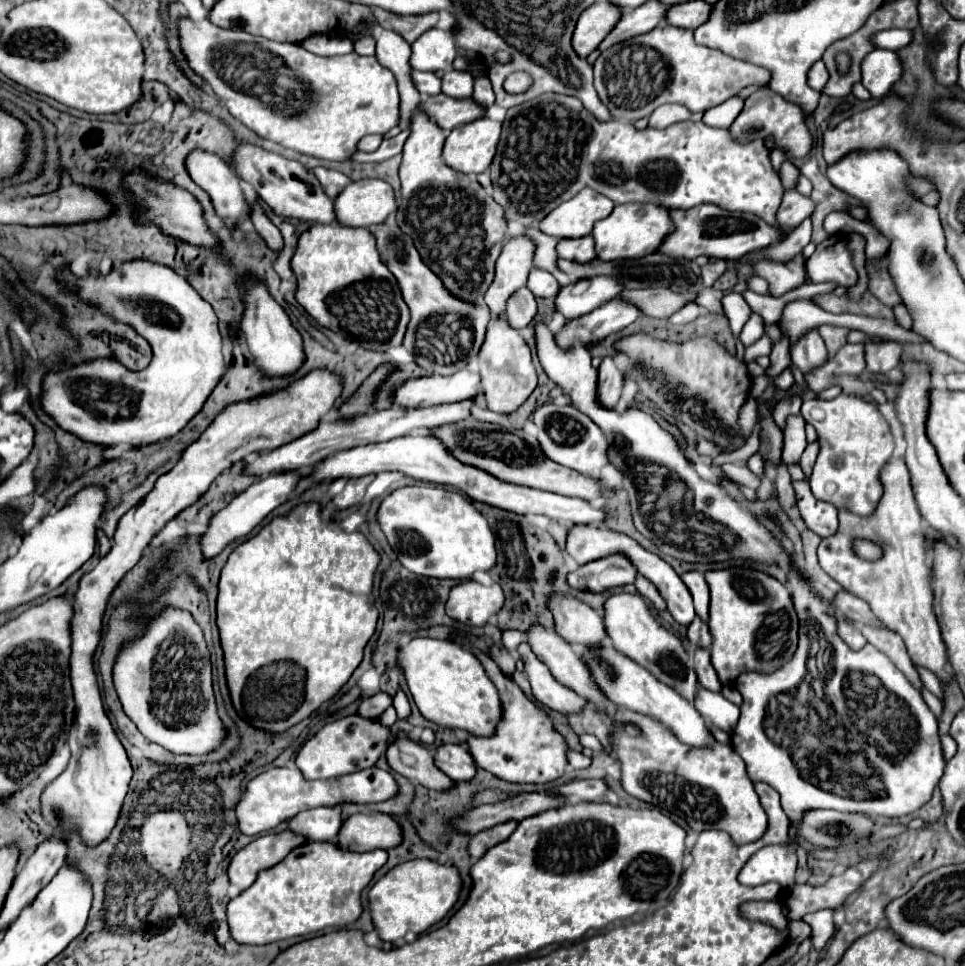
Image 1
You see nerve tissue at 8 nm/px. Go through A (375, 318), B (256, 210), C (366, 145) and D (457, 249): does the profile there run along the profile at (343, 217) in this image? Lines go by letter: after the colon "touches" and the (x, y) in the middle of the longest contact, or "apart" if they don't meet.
A: touches (353, 227)
B: apart
C: apart
D: touches (396, 208)

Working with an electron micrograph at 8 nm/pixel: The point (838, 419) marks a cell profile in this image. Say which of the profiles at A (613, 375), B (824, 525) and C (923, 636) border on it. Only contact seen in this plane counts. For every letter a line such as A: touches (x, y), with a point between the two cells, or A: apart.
A: apart
B: touches (820, 499)
C: touches (878, 499)

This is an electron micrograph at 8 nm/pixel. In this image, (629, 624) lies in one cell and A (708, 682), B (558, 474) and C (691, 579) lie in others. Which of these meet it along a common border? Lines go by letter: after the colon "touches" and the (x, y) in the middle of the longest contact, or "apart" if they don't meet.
A: touches (694, 669)
B: apart
C: apart

